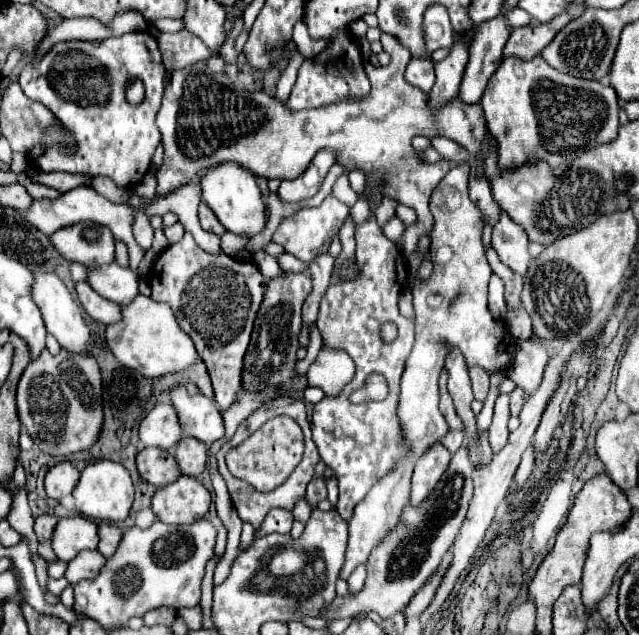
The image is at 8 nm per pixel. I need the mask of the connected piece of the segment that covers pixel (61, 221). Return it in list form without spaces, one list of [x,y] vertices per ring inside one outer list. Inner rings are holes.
[[[76,187],[72,191],[66,191],[58,199],[36,199],[36,201],[32,201],[32,207],[28,211],[20,211],[20,215],[22,215],[22,219],[28,219],[28,223],[32,223],[44,235],[52,235],[60,227],[66,227],[66,225],[72,225],[72,223],[80,223],[80,221],[92,221],[92,223],[106,225],[116,239],[126,243],[128,255],[130,255],[130,265],[128,267],[132,271],[138,269],[138,265],[140,265],[140,261],[144,257],[142,249],[138,247],[138,243],[134,241],[134,235],[132,235],[132,219],[134,219],[132,207],[126,205],[126,203],[112,203],[106,197],[98,195],[96,191],[92,191],[88,187]]]

